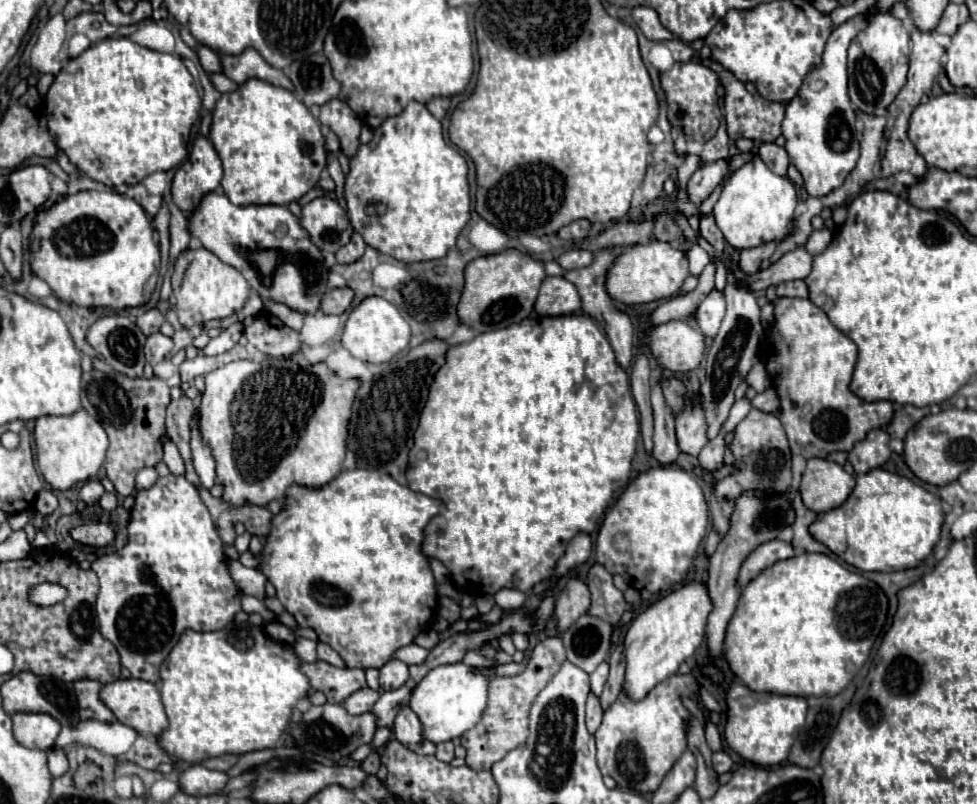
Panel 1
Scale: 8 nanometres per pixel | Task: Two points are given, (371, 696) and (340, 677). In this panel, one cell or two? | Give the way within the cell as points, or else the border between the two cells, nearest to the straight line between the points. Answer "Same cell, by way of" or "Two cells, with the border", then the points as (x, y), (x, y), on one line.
Two cells, with the border (343, 703), (351, 694), (367, 687)

